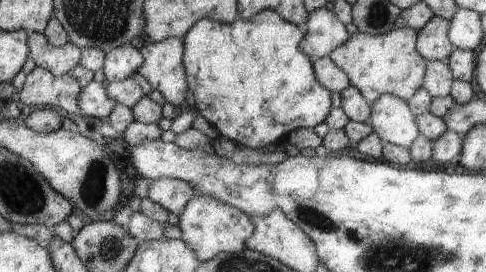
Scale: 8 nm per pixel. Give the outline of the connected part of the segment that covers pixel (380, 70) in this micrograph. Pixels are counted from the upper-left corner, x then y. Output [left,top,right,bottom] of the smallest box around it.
[328,28,426,104]

